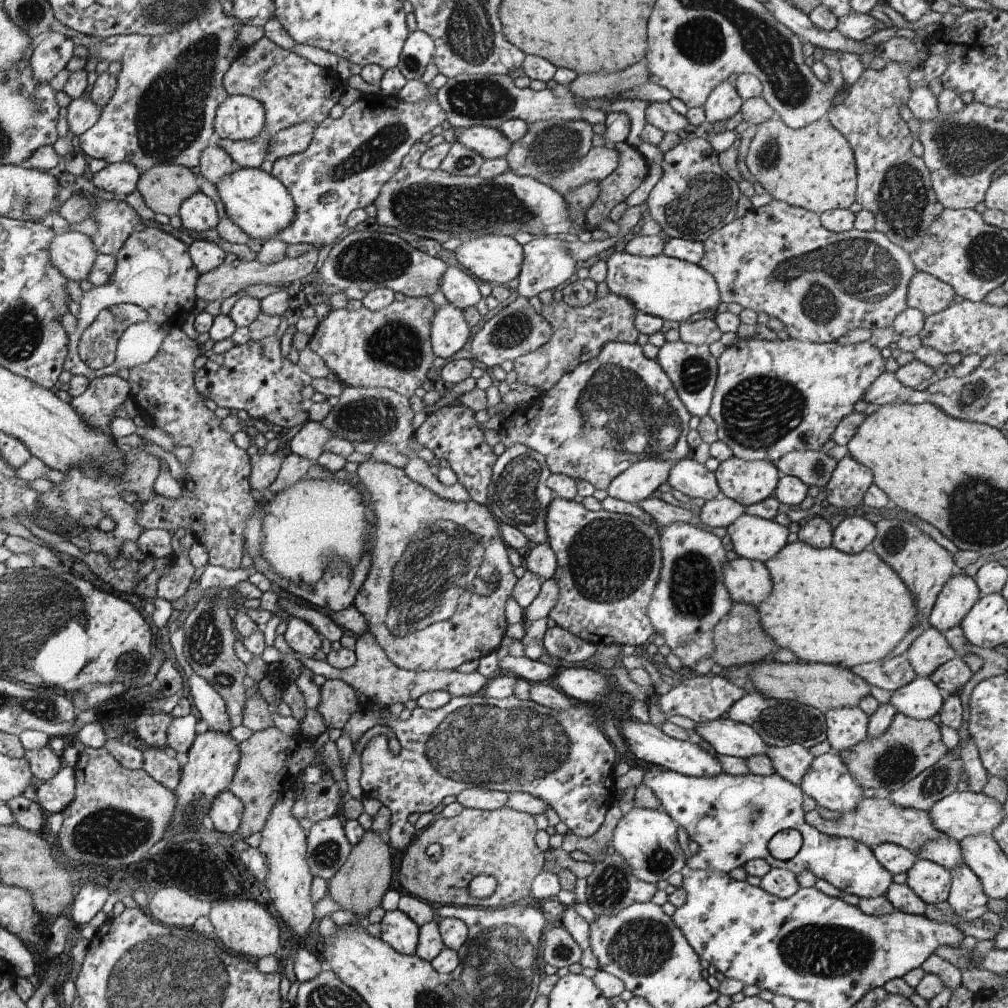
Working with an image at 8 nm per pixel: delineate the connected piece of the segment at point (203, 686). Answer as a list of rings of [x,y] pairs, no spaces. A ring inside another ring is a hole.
[[[197,672],[188,677],[194,712],[207,722],[210,729],[230,733],[231,725],[222,695]]]

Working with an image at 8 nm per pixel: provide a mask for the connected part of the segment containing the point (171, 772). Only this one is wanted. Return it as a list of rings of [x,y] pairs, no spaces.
[[[145,748],[143,749],[143,769],[156,782],[163,783],[170,790],[179,786],[182,767],[178,765],[174,753],[170,749]]]

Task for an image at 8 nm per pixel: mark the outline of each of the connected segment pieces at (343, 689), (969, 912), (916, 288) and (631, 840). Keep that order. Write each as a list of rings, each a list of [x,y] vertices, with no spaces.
[[[326,679],[319,689],[321,699],[315,709],[321,714],[326,728],[344,729],[360,705],[355,688],[340,679]]]
[[[966,863],[956,865],[949,873],[951,889],[947,901],[950,906],[969,921],[980,918],[988,910],[989,898],[977,874]]]
[[[918,271],[907,288],[907,306],[929,317],[948,308],[953,303],[954,294],[955,290],[948,283]]]
[[[634,808],[623,817],[613,834],[613,850],[630,865],[632,872],[647,883],[660,882],[670,878],[674,872],[681,872],[686,856],[678,843],[678,824],[662,808]]]

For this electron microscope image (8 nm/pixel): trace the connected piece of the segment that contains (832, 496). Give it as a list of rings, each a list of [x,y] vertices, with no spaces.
[[[847,455],[836,463],[825,486],[825,496],[830,504],[852,510],[863,502],[863,496],[872,483],[871,470]]]

